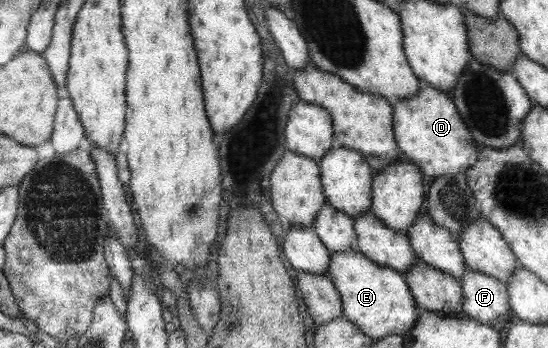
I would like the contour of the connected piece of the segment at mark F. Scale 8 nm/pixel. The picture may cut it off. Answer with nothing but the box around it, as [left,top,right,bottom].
[459,269,510,323]

